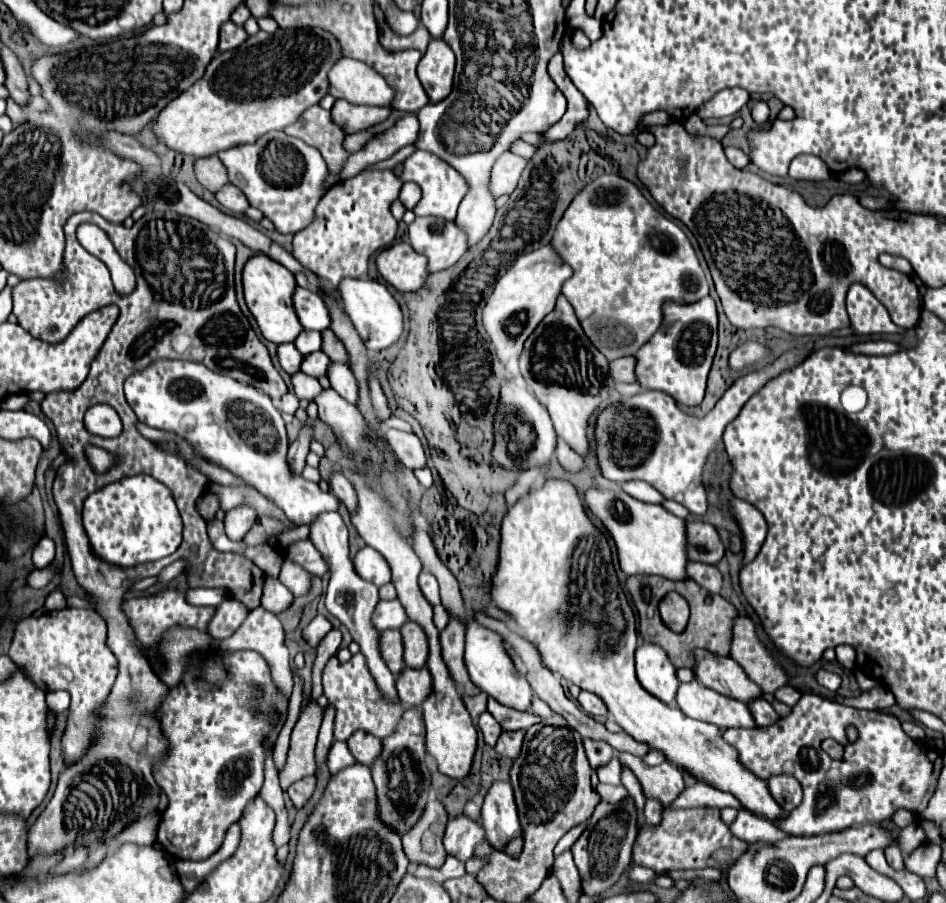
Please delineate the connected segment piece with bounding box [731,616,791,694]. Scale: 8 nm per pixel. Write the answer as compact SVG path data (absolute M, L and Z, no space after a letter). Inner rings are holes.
M739 616L735 620L731 658L743 666L747 676L759 684L765 694L775 694L781 686L789 684L791 676L759 640L753 620L747 616Z

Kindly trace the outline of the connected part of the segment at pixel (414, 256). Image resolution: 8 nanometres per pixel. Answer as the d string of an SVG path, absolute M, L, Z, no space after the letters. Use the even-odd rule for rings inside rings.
M393 244L377 256L381 276L401 292L417 292L429 278L427 258L413 250L411 244Z

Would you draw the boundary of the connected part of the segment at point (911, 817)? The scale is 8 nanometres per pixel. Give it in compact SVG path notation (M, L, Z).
M901 810L901 812L895 812L891 821L900 829L903 829L916 821L916 814L913 812L905 812L905 810Z

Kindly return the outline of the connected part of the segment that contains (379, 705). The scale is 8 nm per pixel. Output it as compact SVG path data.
M355 654L347 662L339 662L337 656L333 656L323 670L323 690L337 710L335 740L347 740L357 730L365 730L383 740L397 730L403 708L399 704L385 704L385 700L381 700L381 692L377 692L377 684L373 684L373 676L369 676L365 656Z

